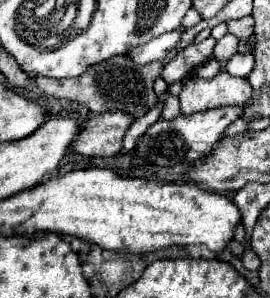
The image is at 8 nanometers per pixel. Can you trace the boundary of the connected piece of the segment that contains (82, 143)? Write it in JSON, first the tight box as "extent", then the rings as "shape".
{"extent":[72,111,134,157],"shape":[[[108,111],[98,117],[90,117],[84,131],[72,145],[72,151],[92,157],[112,157],[122,149],[122,139],[128,127],[134,123],[128,111]]]}

